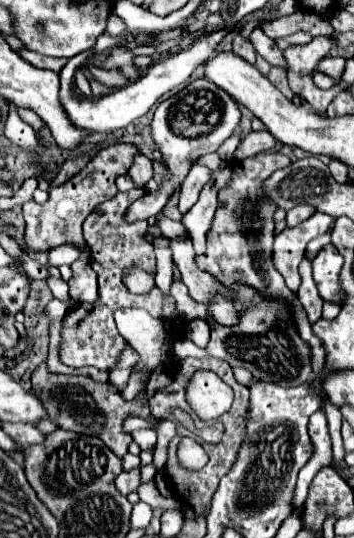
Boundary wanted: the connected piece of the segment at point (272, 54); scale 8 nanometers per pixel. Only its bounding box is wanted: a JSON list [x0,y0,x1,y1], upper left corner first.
[250,29,288,71]

